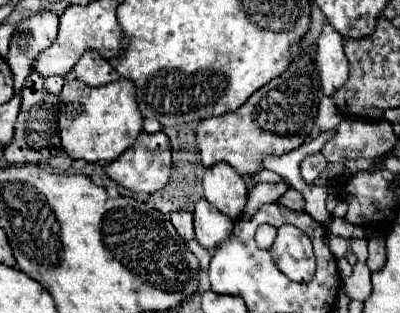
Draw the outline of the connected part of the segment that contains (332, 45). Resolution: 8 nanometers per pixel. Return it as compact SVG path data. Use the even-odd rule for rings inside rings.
M325 23L323 33L317 41L317 67L325 95L333 95L349 77L347 57L343 53L343 35L335 31L331 23Z

